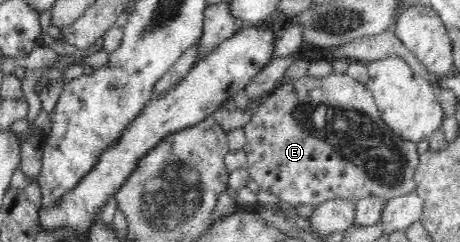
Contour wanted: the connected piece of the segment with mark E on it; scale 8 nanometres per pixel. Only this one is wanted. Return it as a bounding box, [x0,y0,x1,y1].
[243,73,419,205]

